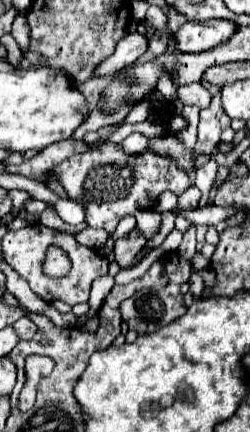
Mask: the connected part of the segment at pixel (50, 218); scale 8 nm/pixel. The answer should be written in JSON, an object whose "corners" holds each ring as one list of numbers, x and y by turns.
{"corners":[[44,211,44,213,40,213,40,217,38,217,38,221,42,223,42,225,46,225,46,227,54,227,54,229,60,229,60,231,66,231,66,233,78,233,78,231,82,231,84,227,86,227,86,223,82,223,82,225,78,225,78,227,72,227,72,225,66,225,56,213,52,213,52,211]]}

